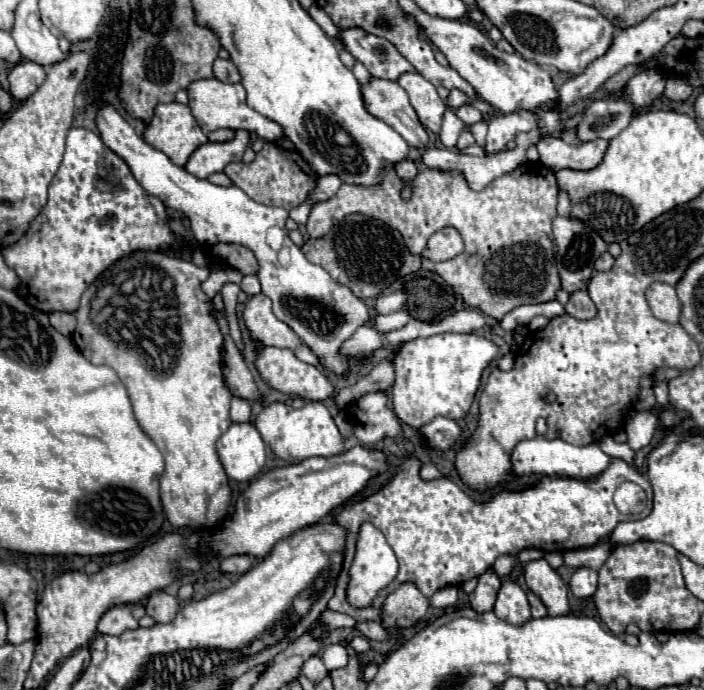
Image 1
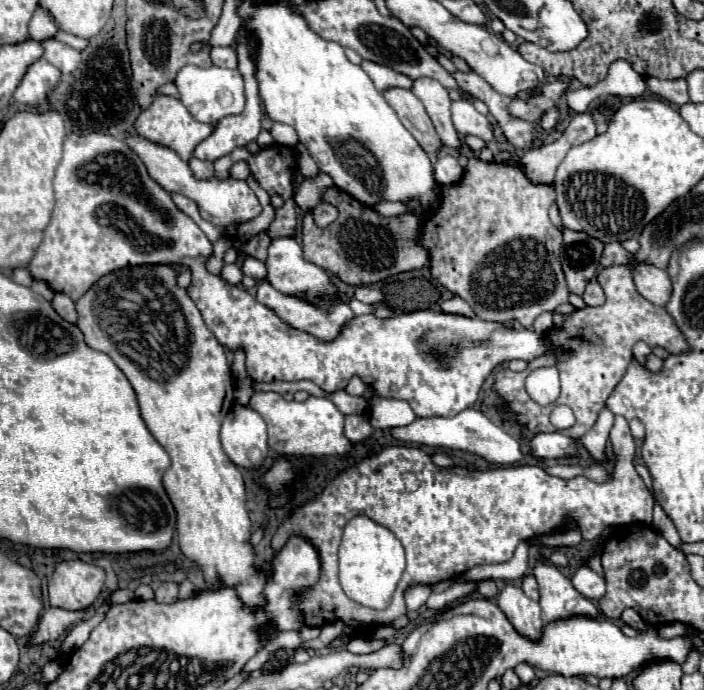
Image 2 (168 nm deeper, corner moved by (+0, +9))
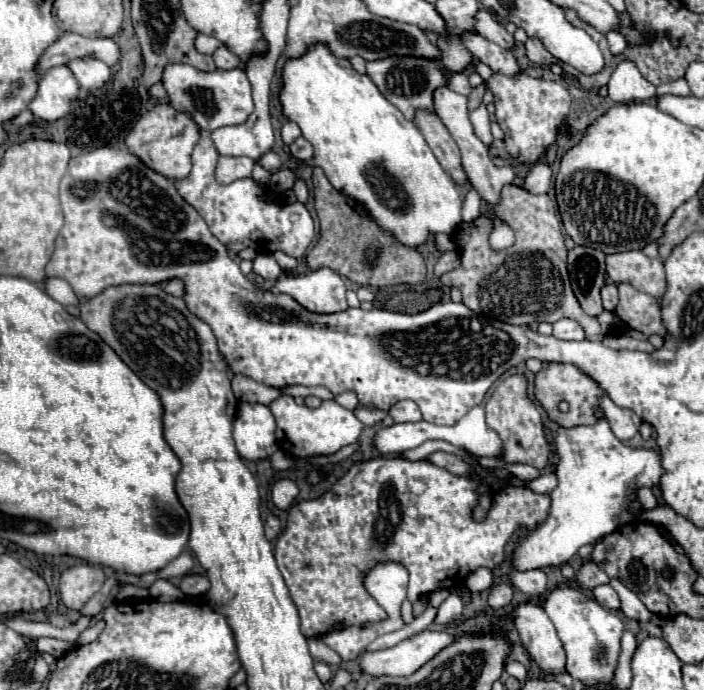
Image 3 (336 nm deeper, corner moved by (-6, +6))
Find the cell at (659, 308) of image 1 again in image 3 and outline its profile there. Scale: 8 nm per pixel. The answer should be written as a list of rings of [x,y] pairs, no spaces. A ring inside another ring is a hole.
[[[626,251],[606,257],[608,277],[618,283],[630,283],[638,291],[652,297],[662,297],[666,291],[664,265],[660,259],[650,259],[642,251]]]

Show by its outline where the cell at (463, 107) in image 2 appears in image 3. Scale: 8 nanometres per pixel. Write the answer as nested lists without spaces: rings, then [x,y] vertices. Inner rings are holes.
[[[480,105],[476,111],[472,111],[472,113],[470,113],[470,121],[472,121],[474,131],[476,131],[476,135],[480,137],[480,141],[482,141],[484,145],[492,145],[494,137],[492,137],[492,133],[490,133],[490,115],[488,115],[488,111],[486,111],[486,105]]]

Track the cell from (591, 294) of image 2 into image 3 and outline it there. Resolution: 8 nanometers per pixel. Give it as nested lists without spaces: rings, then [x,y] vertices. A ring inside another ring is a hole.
[[[614,283],[602,287],[602,303],[604,303],[606,311],[616,309],[616,305],[618,305],[618,287]]]

